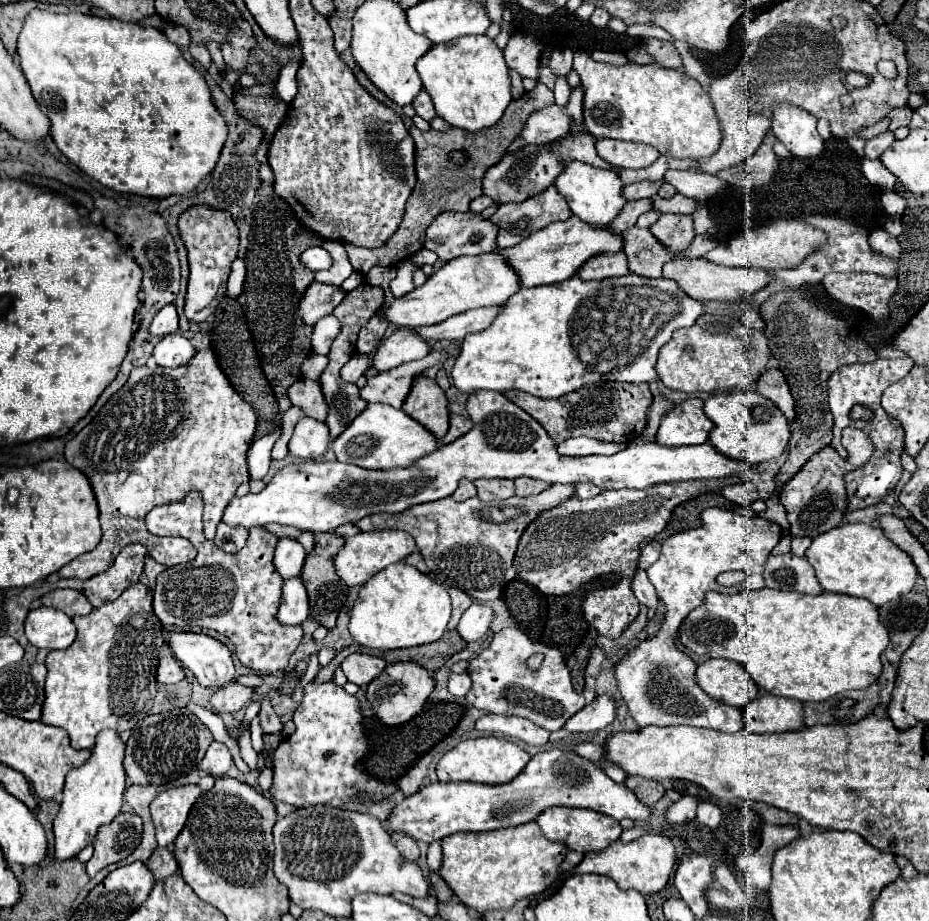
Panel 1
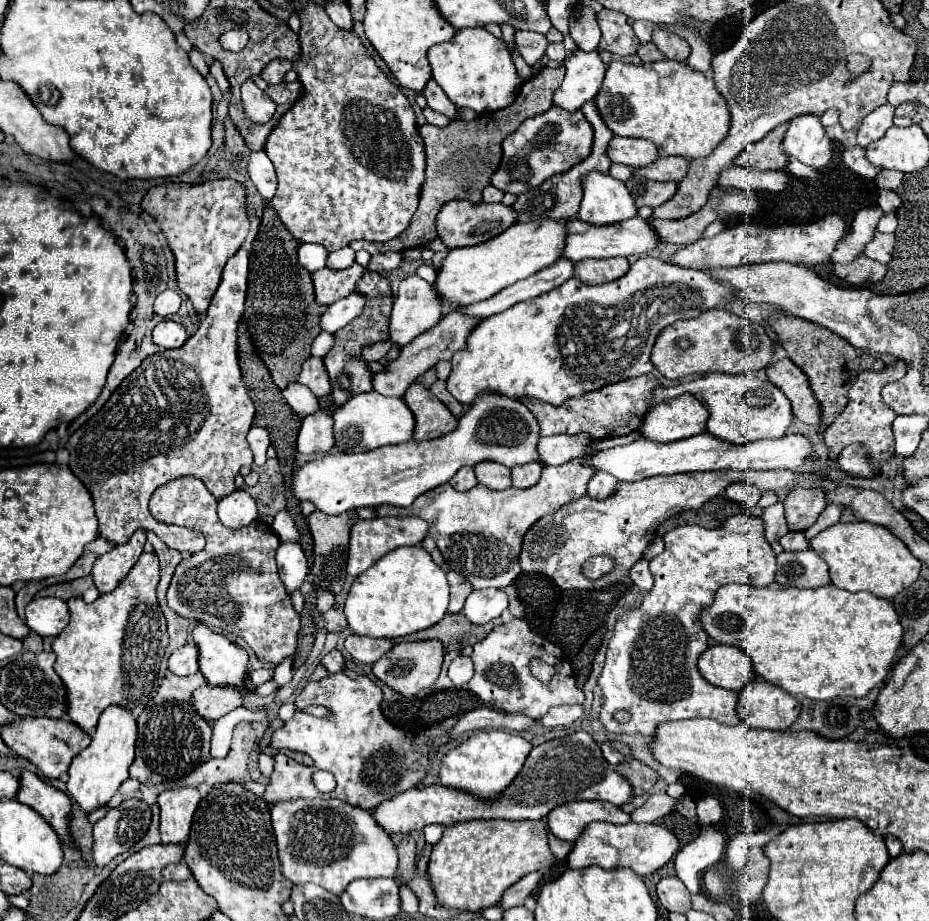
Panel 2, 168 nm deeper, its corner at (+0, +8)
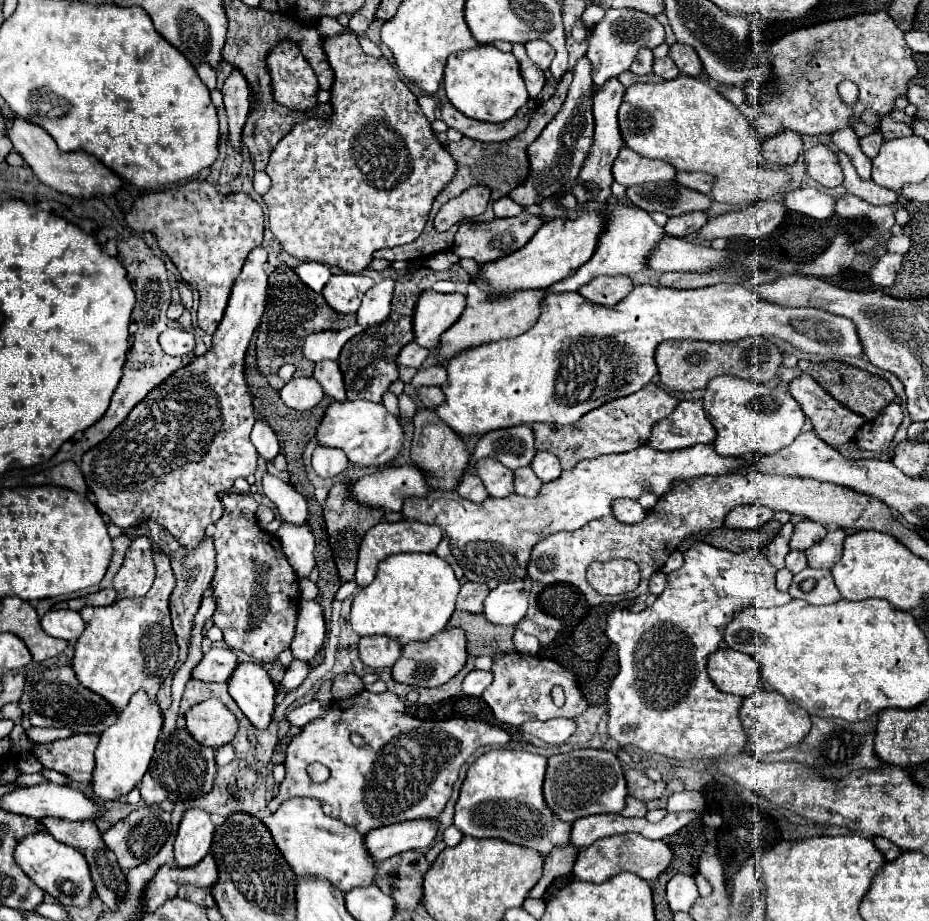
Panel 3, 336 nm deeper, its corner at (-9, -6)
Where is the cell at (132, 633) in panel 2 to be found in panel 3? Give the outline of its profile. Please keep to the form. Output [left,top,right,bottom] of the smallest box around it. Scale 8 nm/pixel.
[73,552,177,710]

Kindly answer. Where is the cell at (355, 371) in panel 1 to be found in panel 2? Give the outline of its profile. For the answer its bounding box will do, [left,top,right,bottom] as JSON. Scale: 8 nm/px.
[360,340,394,362]

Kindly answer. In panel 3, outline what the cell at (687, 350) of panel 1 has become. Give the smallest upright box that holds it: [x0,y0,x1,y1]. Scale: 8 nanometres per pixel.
[655,338,781,392]

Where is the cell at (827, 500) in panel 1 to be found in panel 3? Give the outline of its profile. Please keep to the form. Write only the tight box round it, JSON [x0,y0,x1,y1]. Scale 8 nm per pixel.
[789,520,827,552]

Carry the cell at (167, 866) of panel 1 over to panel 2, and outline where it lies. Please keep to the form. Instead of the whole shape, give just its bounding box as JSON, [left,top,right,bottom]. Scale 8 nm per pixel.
[162,862,192,880]

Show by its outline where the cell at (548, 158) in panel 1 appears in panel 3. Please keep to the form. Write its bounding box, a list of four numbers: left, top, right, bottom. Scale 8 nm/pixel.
[511,56,595,206]

